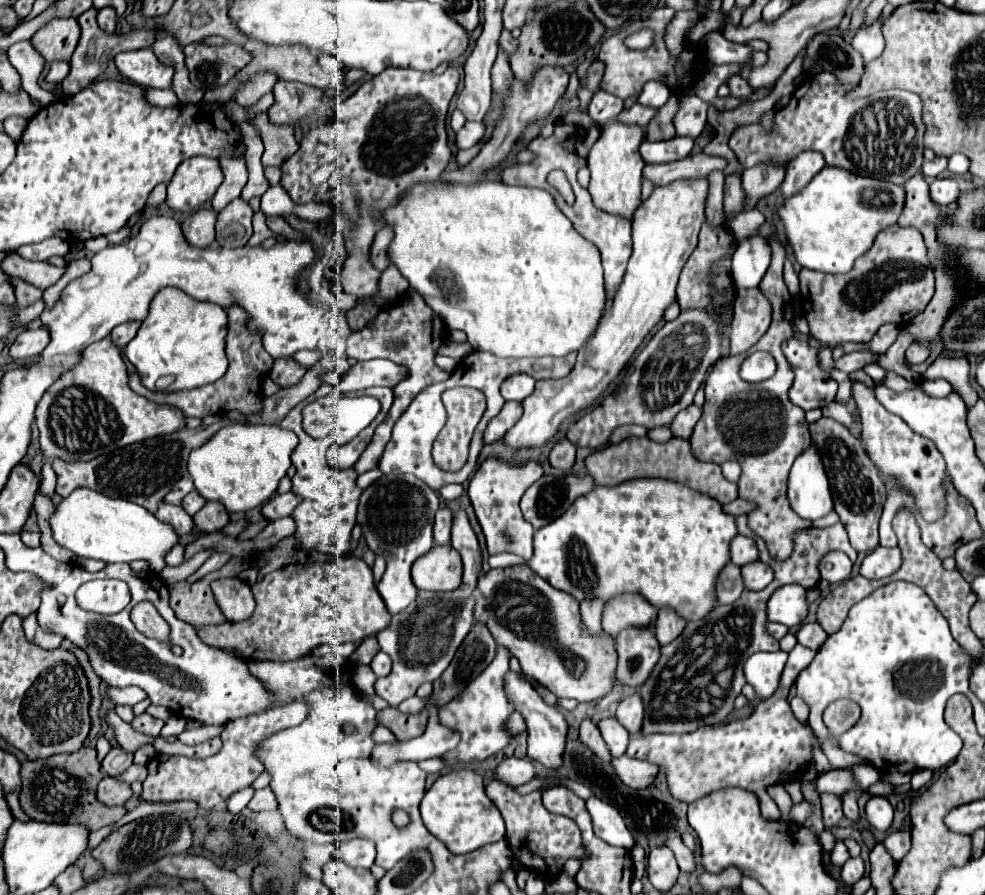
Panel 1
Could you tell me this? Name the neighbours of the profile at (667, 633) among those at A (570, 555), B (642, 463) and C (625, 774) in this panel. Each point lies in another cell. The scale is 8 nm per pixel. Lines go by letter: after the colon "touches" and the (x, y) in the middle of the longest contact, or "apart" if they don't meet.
A: touches (675, 611)
B: apart
C: apart

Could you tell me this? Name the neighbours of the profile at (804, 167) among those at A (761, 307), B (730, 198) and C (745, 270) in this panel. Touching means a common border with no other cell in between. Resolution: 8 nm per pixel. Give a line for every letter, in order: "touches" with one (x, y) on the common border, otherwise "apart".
A: apart
B: apart
C: apart

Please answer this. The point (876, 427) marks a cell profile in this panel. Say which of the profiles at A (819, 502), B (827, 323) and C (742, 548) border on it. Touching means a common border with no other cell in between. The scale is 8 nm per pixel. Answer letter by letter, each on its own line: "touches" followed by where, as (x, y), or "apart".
A: apart
B: apart
C: apart

